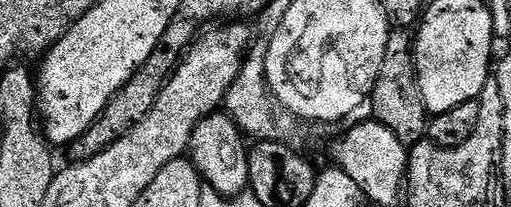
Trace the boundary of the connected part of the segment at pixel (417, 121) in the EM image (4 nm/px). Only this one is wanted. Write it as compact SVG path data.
M397 27L390 32L387 51L383 55L383 67L373 88L372 105L375 120L383 127L395 131L395 139L402 141L405 146L412 147L426 140L431 117L425 112L423 95L419 91L415 37L408 28Z

